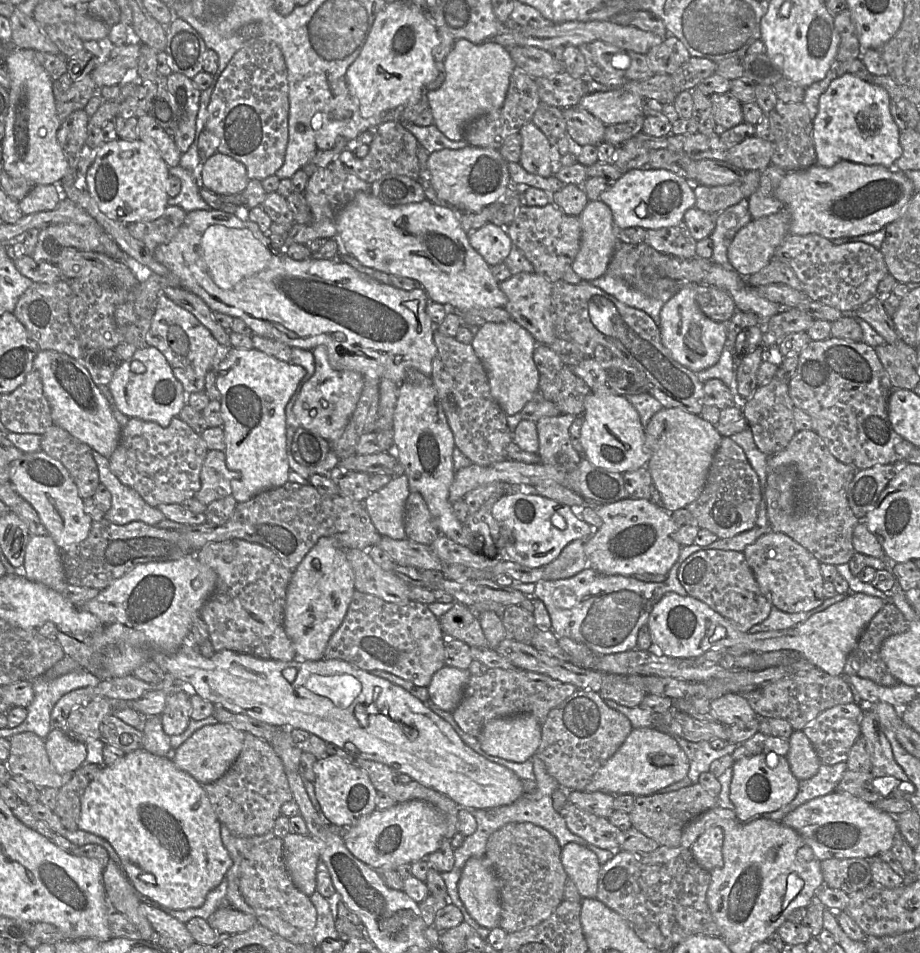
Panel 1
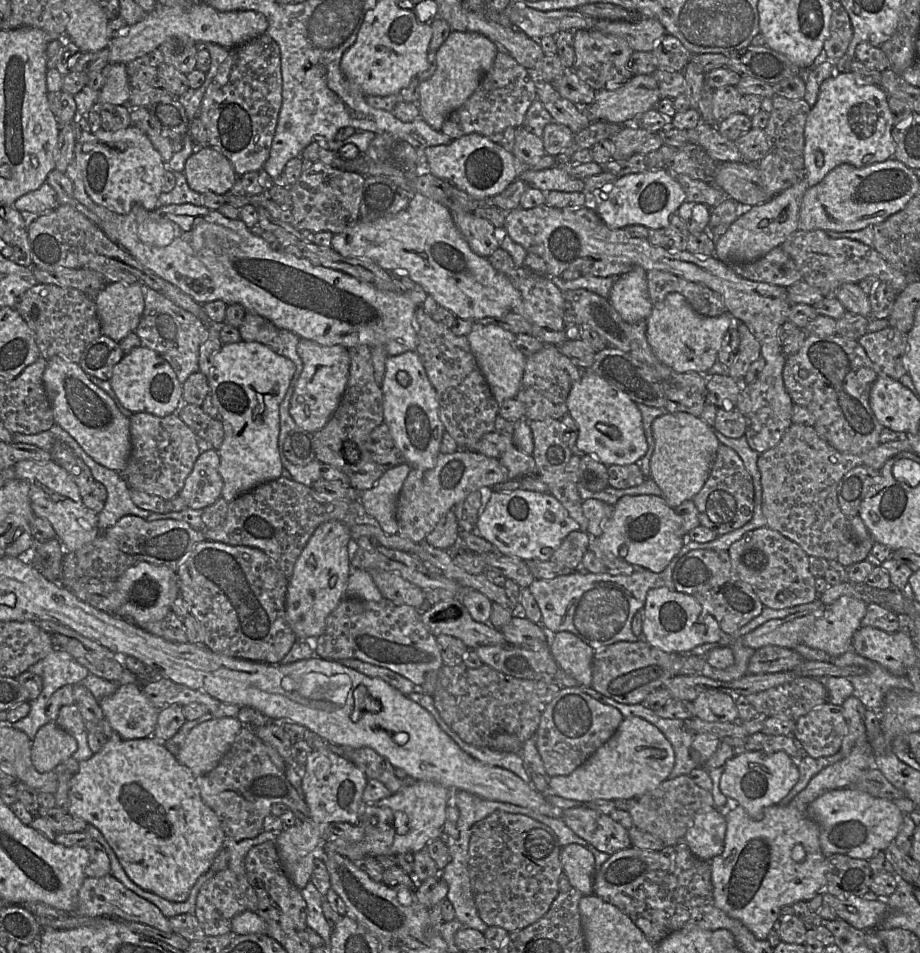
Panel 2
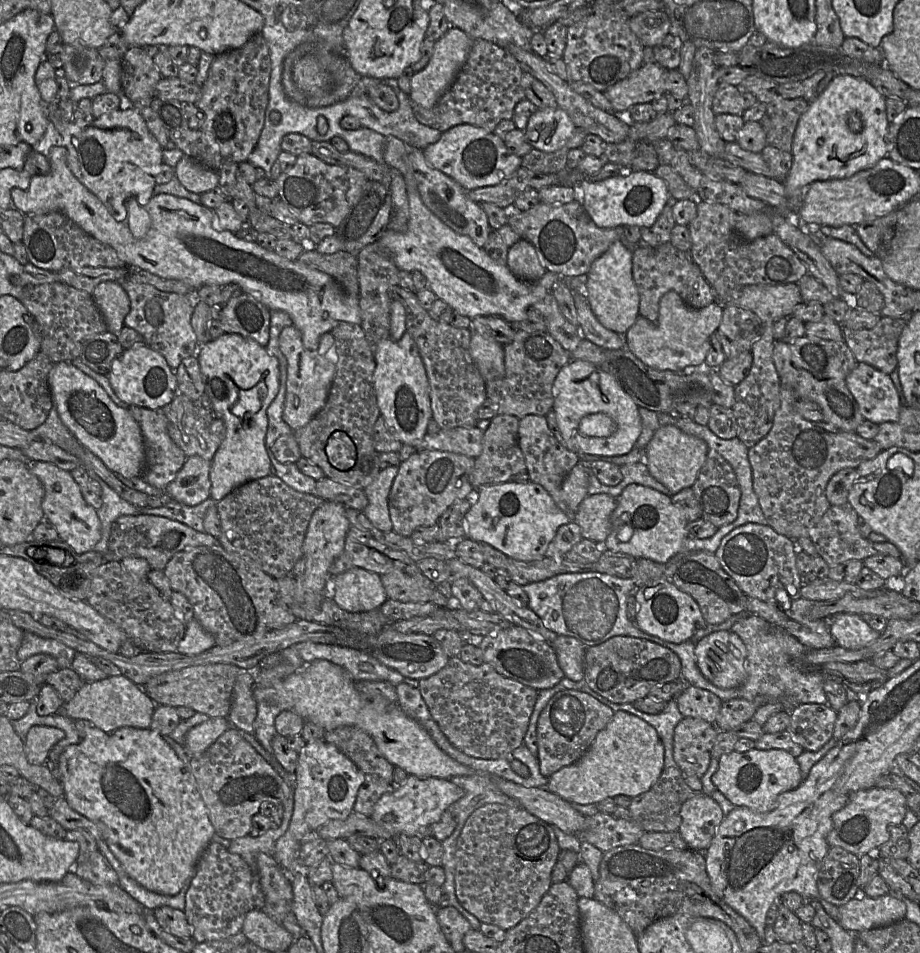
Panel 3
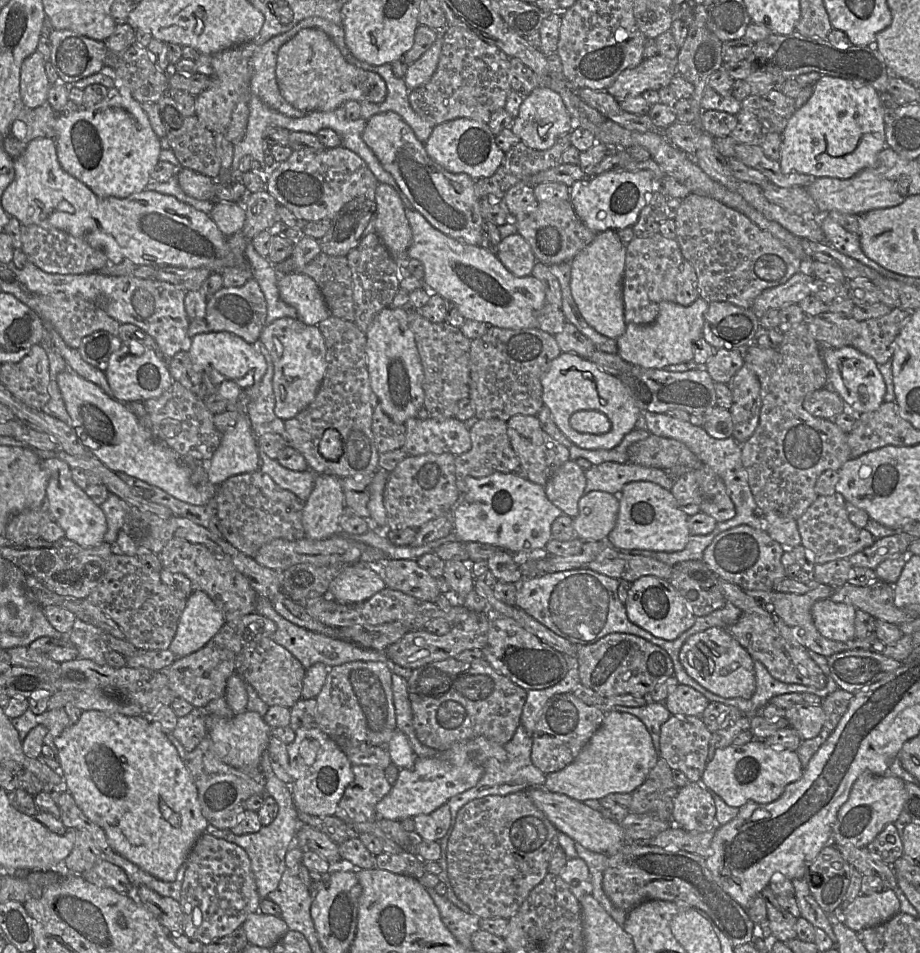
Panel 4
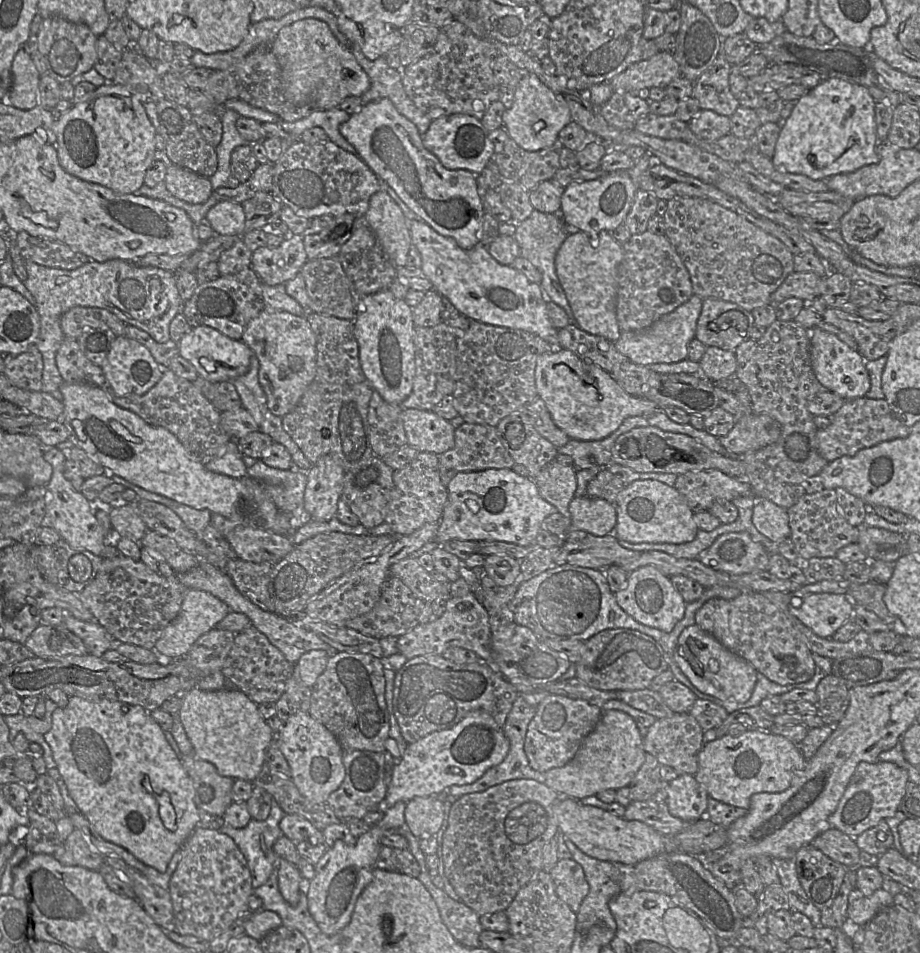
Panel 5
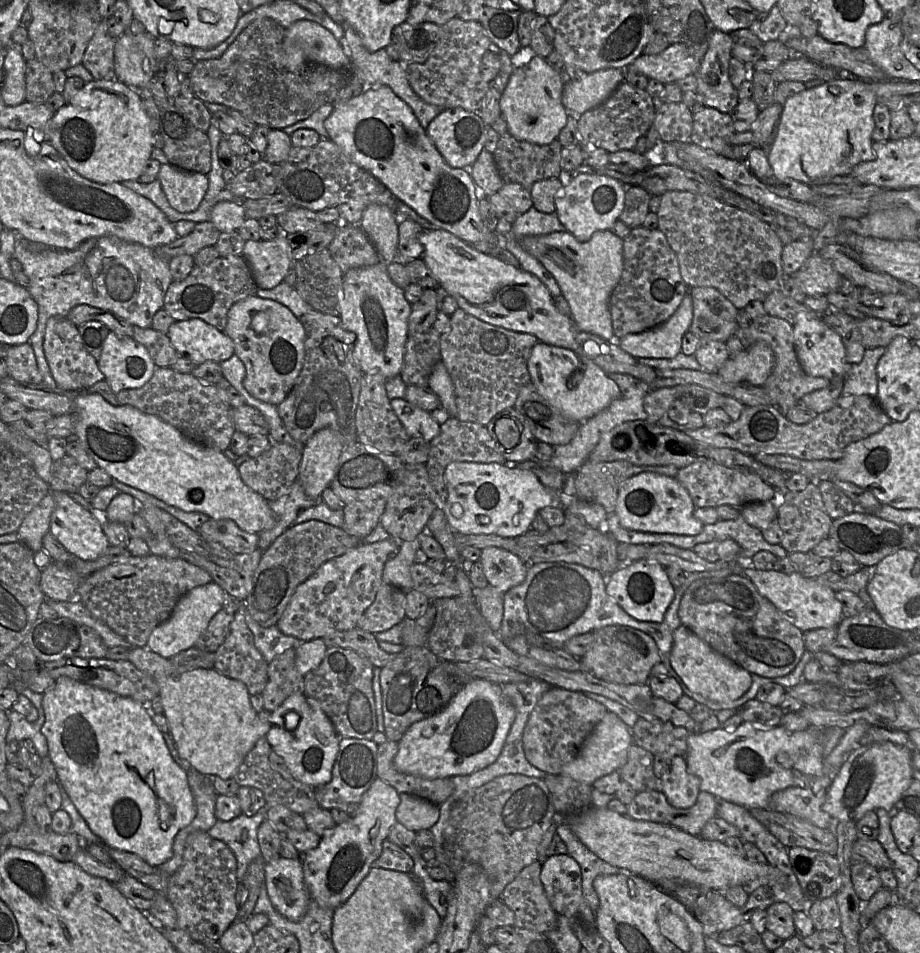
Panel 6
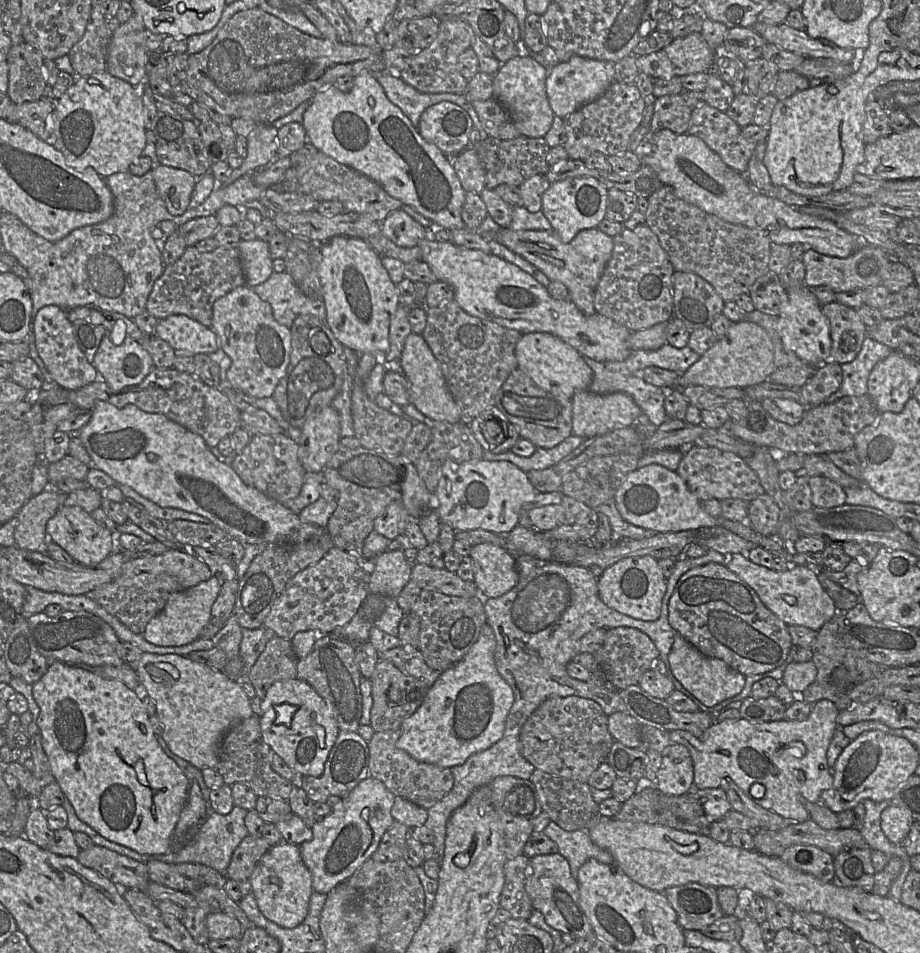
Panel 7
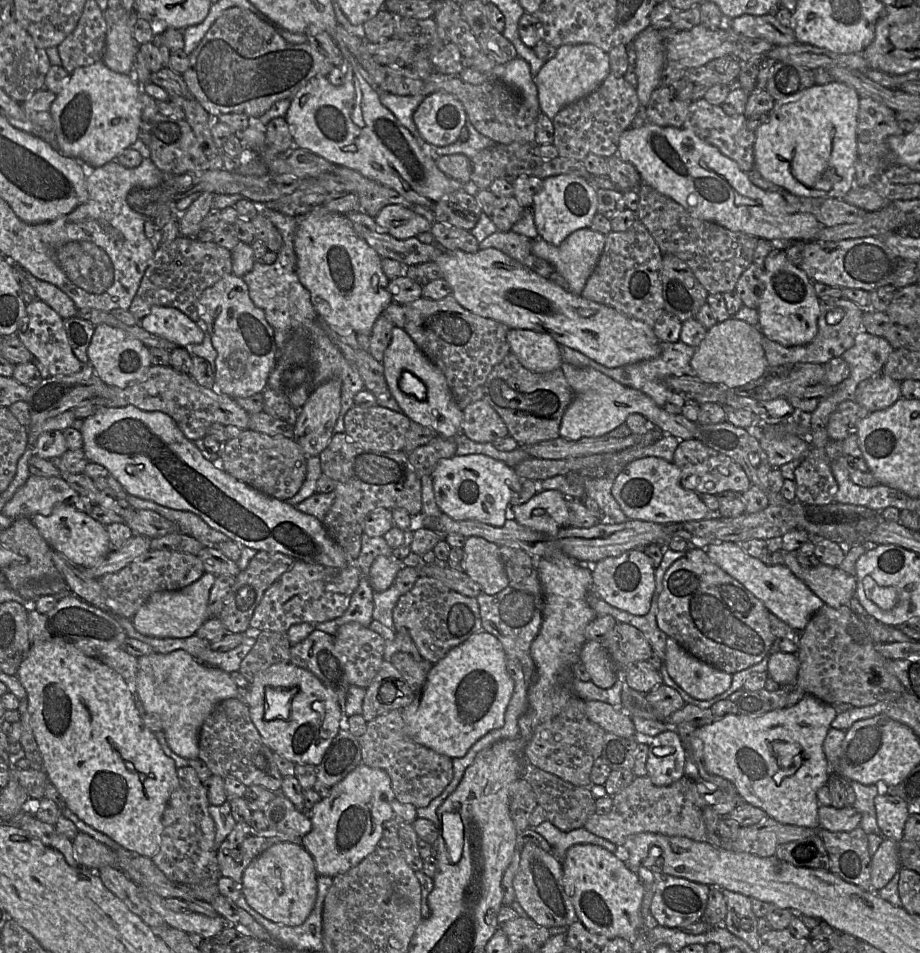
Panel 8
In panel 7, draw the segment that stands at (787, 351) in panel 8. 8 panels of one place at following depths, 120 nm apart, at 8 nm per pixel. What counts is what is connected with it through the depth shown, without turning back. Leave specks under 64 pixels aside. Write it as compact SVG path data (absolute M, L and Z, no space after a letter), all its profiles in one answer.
M836 301L821 306L828 319L831 336L831 350L823 364L844 364L853 361L862 348L866 326L856 309Z

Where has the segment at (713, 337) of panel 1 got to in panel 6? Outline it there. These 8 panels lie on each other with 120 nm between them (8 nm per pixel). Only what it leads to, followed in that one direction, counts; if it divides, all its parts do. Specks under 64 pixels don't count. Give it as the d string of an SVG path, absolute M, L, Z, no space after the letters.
M687 293L675 312L663 323L641 333L614 338L614 341L635 358L673 358L681 352L682 338L689 331L692 319L692 297Z

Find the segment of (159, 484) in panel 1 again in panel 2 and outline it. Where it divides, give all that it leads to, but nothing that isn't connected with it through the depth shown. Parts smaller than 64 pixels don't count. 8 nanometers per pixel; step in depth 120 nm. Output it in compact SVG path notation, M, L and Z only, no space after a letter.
M137 412L131 415L131 454L125 469L120 472L130 488L164 500L172 500L182 490L194 463L206 444L178 414L158 417L150 413Z

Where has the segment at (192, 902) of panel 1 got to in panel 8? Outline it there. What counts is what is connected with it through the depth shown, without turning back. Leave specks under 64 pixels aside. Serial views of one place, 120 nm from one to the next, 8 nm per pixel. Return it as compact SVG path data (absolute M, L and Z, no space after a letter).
M64 641L33 642L27 657L23 660L23 662L21 663L21 665L18 669L16 677L19 679L19 681L24 686L24 688L27 692L28 712L30 715L30 725L32 727L34 737L36 739L36 742L38 744L38 747L39 747L40 752L43 757L44 771L46 772L49 781L57 788L57 790L63 797L63 799L66 802L69 809L75 815L77 815L78 818L80 818L83 822L85 822L87 825L89 825L92 828L94 828L95 830L107 835L108 837L110 837L112 840L114 840L116 843L118 843L123 848L127 849L128 851L135 852L136 854L138 854L140 856L152 858L159 851L159 848L160 848L161 834L162 834L162 830L163 830L162 817L163 817L165 808L167 806L168 800L169 800L172 792L177 787L177 781L178 781L177 769L178 768L176 767L174 760L172 760L167 755L165 755L158 740L156 739L155 734L143 722L141 715L135 706L135 702L134 702L134 698L133 698L133 694L135 693L134 686L128 685L128 683L125 681L125 679L120 674L118 674L116 671L114 671L112 668L108 667L104 663L102 663L94 658L91 658L91 657L85 655L79 649L77 649L75 646L73 646L67 642L64 642Z

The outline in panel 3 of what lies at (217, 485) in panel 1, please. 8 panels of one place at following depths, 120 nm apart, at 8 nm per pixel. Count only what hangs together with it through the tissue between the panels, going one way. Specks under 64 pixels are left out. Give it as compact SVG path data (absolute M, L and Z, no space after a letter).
M197 455L187 457L175 479L164 489L168 497L187 506L196 506L210 498L211 461Z

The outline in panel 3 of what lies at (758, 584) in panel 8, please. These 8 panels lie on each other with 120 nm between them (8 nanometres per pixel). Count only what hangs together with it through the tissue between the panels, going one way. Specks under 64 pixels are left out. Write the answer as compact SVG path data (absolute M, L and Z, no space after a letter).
M839 613L828 619L828 629L838 646L857 650L876 641L880 634L858 614Z

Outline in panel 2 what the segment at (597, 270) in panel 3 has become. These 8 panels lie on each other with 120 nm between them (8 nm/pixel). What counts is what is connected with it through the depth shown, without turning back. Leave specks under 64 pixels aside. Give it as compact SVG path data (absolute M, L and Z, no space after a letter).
M638 266L620 275L608 300L624 321L636 323L647 320L654 306L649 297L646 271Z

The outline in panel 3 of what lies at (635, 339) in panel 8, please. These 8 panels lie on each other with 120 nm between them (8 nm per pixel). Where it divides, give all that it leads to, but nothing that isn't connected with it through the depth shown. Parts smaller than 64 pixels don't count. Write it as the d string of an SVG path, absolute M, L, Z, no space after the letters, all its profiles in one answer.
M388 136L384 139L384 162L398 170L404 177L409 205L409 220L404 232L387 229L378 243L393 259L399 270L420 271L428 281L428 289L446 302L459 314L474 318L477 316L498 316L508 323L520 322L527 316L527 310L551 292L553 284L560 279L558 274L547 271L538 281L518 279L507 267L493 261L483 248L478 247L465 235L457 234L443 223L423 203L417 182L412 173L407 154L407 145L400 139Z

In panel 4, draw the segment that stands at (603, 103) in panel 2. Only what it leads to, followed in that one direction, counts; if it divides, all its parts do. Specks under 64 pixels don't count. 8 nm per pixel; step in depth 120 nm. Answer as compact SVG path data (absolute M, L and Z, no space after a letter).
M657 54L651 58L644 58L634 68L624 70L606 91L617 101L622 101L641 96L647 90L659 91L669 86L676 75L675 61Z

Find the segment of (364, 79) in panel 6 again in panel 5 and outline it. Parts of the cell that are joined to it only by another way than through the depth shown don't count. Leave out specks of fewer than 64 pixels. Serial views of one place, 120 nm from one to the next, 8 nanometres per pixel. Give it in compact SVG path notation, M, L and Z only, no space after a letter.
M351 44L350 51L370 79L368 91L361 96L363 106L388 98L398 112L417 127L420 135L424 135L432 120L422 113L408 97L402 82L402 70L391 68L385 56L369 60L356 44Z

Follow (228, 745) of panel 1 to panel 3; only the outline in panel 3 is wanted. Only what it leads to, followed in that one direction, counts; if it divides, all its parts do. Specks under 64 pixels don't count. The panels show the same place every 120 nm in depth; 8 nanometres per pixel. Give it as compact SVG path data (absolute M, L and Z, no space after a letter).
M216 717L191 728L186 734L186 752L190 757L200 755L230 727L227 717Z

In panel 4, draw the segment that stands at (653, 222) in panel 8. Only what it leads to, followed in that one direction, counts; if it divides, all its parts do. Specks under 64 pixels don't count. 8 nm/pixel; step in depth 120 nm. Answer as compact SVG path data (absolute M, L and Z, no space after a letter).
M689 194L681 200L674 223L675 240L684 258L696 272L699 296L708 303L728 302L751 309L754 300L763 291L786 283L794 274L800 272L801 260L777 238L760 229L744 214L712 198Z

